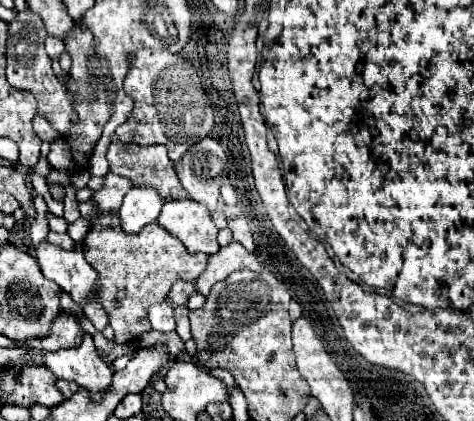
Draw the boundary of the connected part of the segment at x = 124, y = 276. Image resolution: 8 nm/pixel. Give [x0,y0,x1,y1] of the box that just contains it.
[78,201,208,343]

